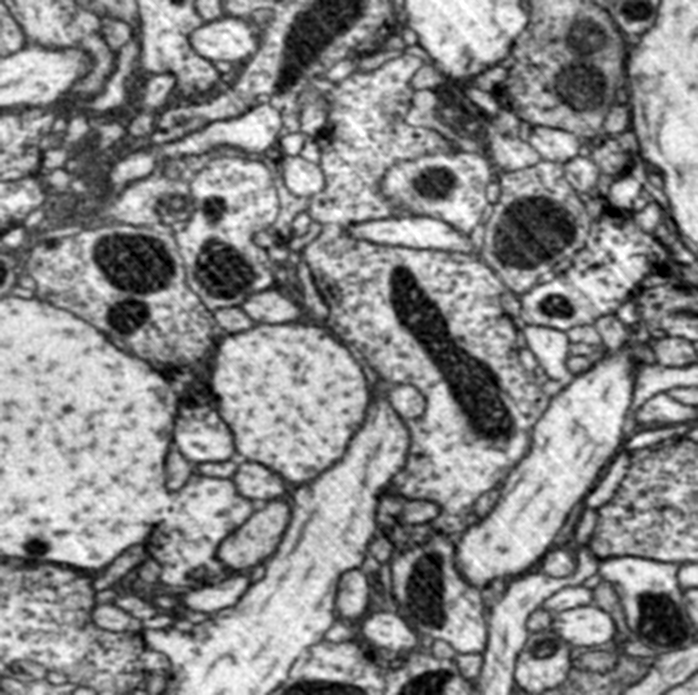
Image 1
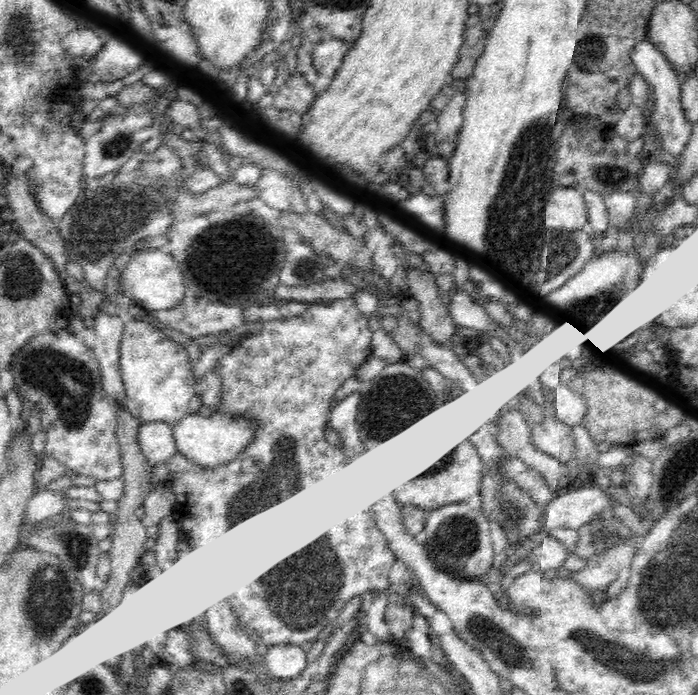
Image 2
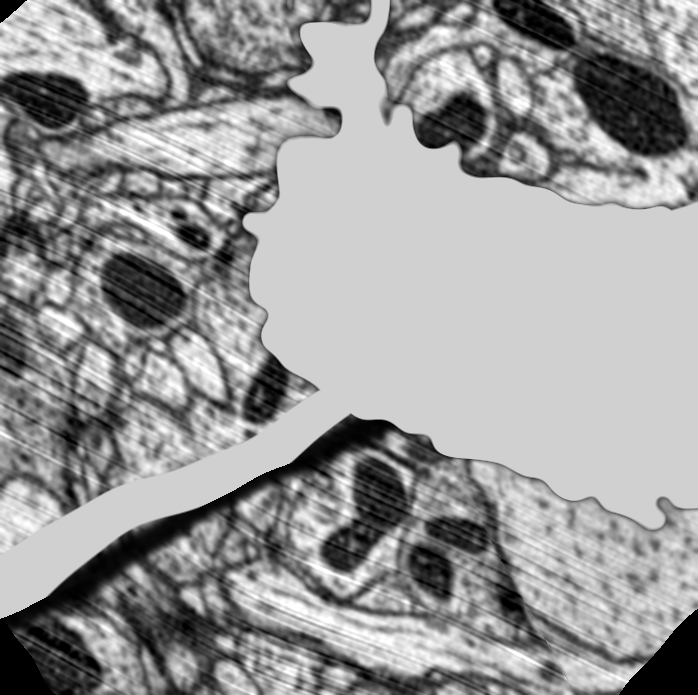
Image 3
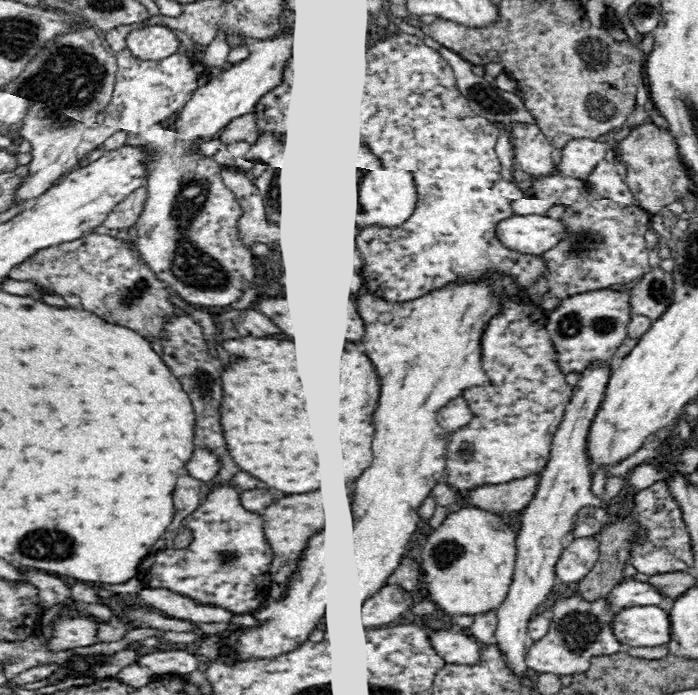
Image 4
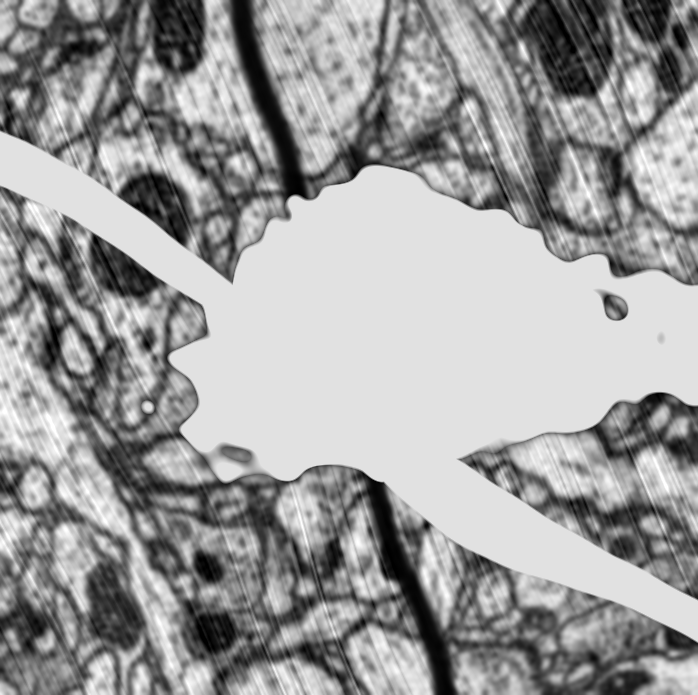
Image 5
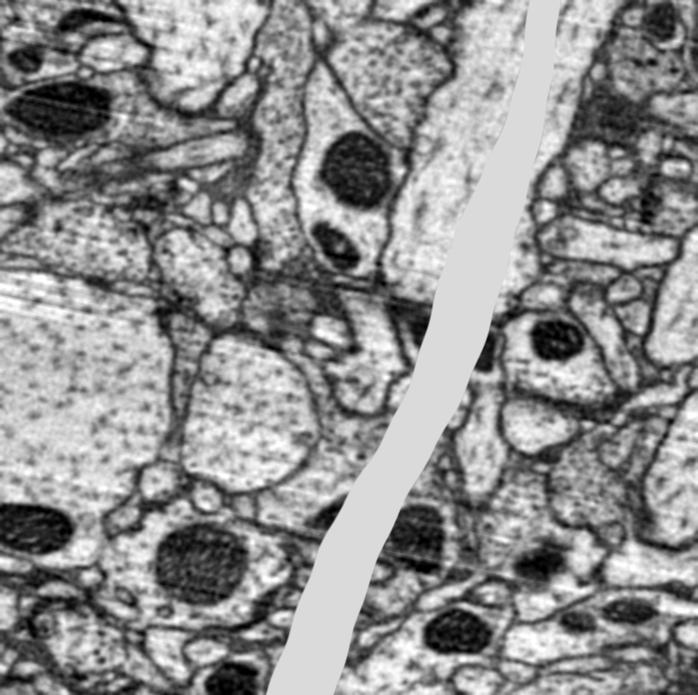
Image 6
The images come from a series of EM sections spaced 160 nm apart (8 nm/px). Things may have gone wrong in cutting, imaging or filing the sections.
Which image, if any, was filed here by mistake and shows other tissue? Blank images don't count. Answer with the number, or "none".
2

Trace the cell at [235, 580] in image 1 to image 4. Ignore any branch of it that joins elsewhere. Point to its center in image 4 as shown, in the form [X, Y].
[174, 605]

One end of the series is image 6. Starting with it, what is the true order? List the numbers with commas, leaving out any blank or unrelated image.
6, 5, 4, 3, 1

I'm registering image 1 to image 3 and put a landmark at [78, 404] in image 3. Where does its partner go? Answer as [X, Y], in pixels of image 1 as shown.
[511, 118]

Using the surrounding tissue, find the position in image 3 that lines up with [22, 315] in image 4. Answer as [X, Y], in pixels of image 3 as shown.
[523, 572]

